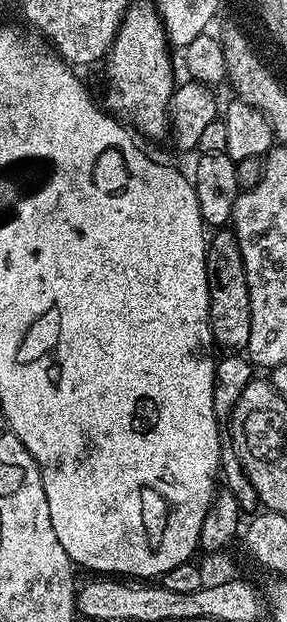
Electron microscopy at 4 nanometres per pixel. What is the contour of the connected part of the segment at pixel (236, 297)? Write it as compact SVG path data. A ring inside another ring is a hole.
M221 229L214 235L217 236L208 240L205 249L213 342L222 352L241 353L248 348L251 337L251 297L247 293L247 273L243 269L241 249L232 230Z

